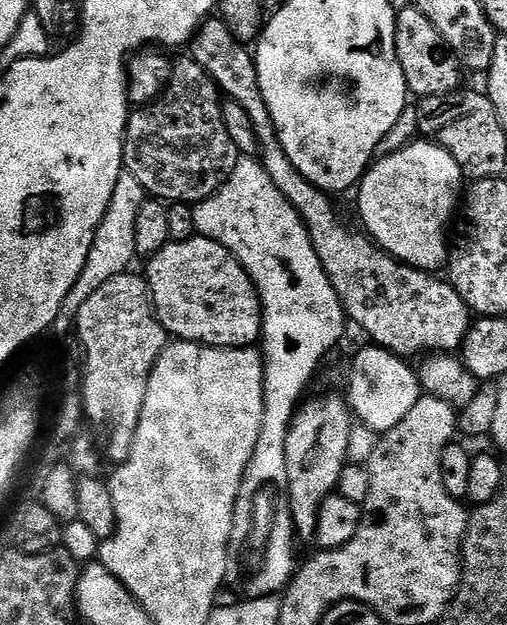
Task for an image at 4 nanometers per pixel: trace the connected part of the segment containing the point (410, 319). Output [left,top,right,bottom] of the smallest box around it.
[190,16,474,360]

